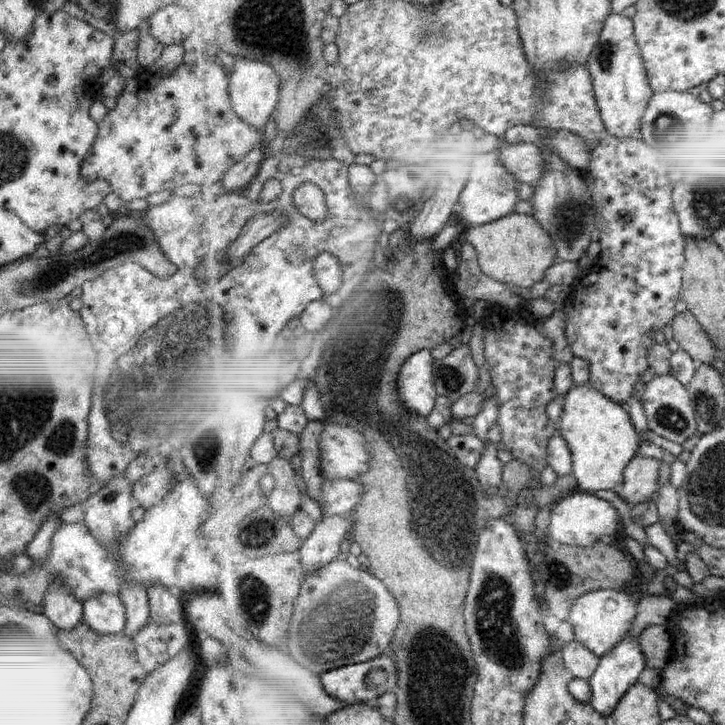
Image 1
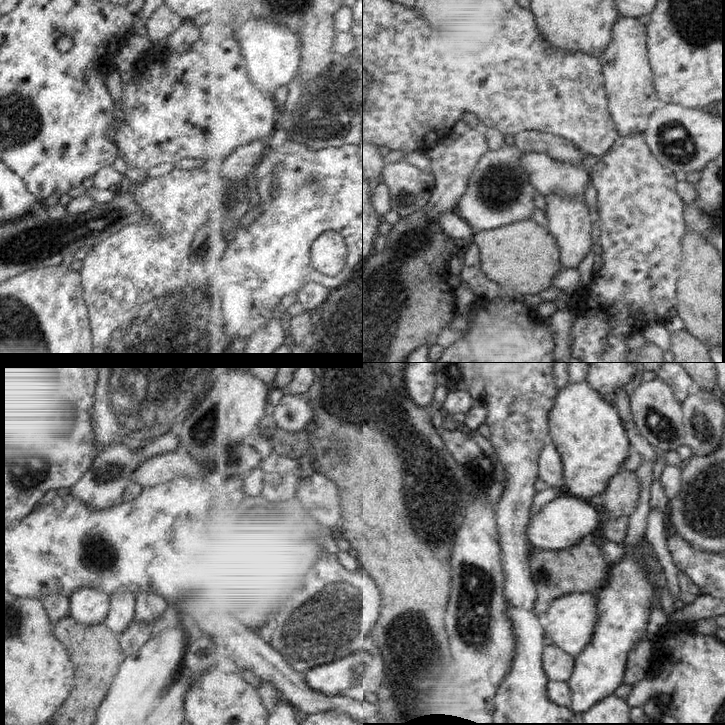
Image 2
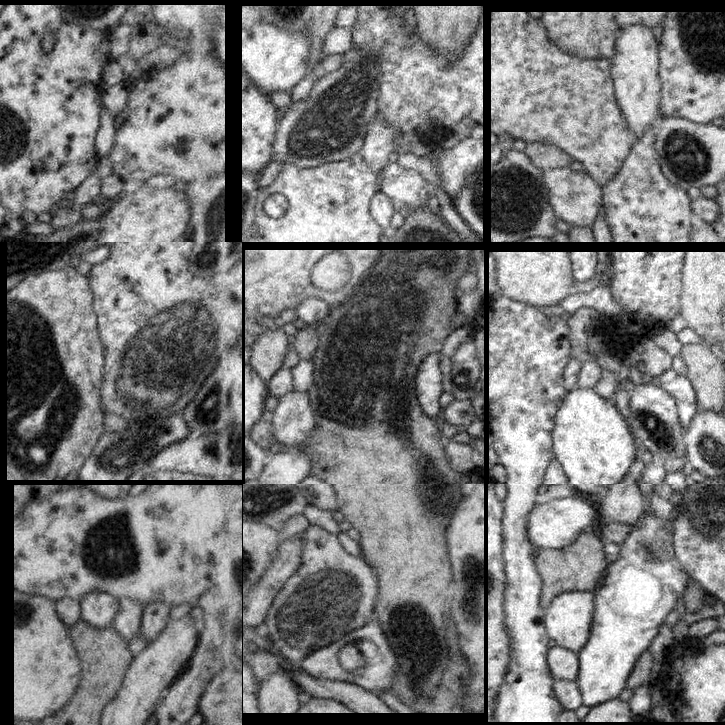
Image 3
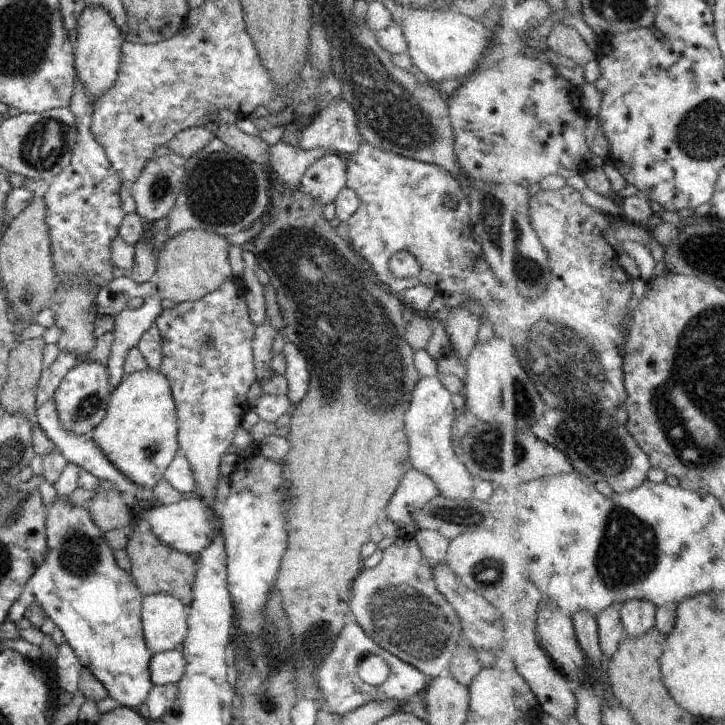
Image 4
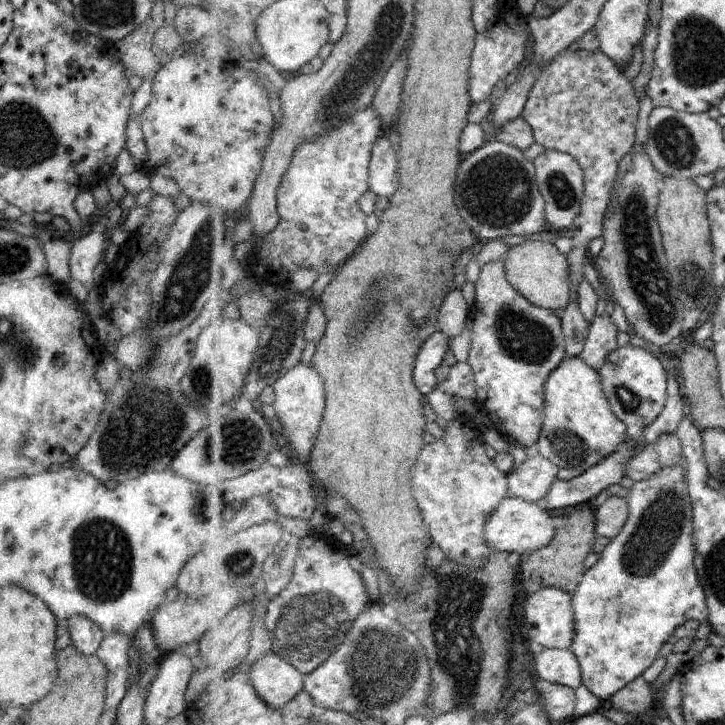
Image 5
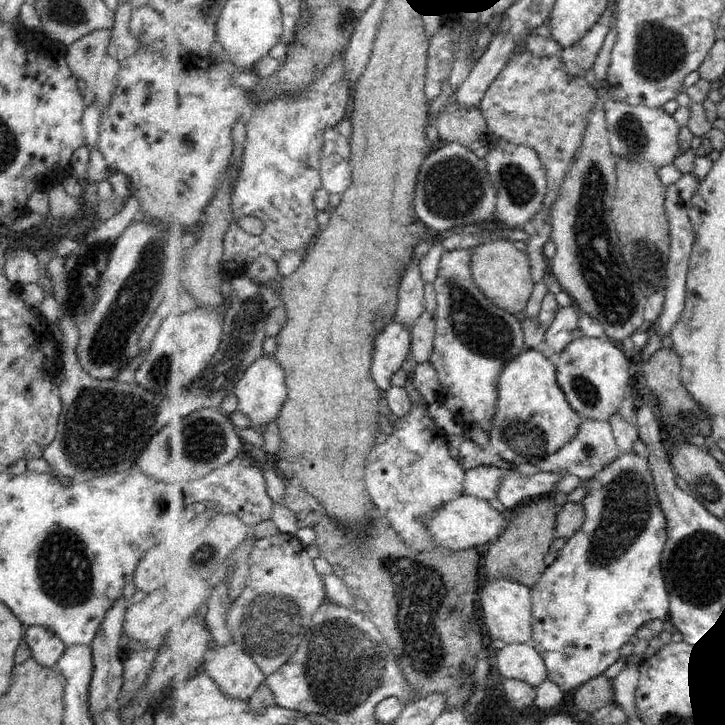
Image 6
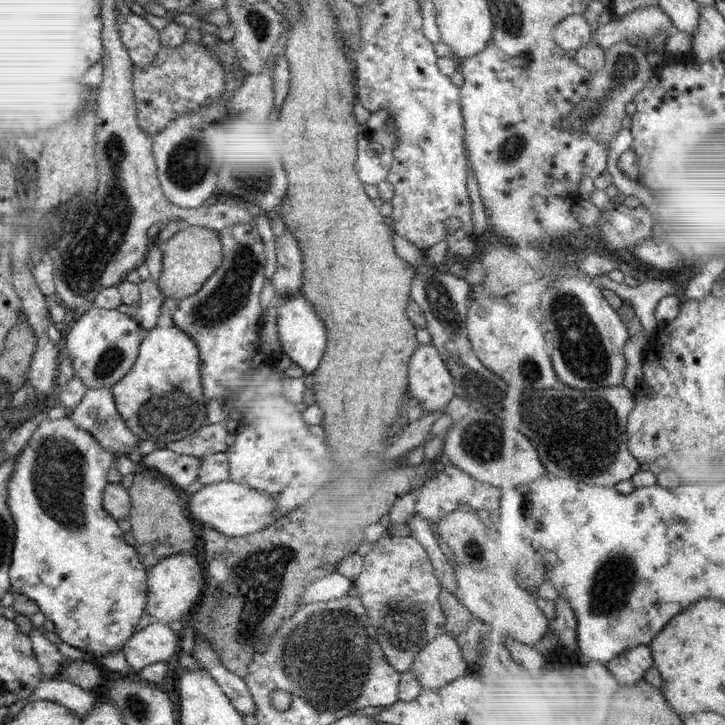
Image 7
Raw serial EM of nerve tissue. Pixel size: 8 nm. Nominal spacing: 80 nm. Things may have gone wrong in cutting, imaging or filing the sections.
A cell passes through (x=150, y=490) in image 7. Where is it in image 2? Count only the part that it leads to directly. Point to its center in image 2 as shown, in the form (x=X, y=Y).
(x=582, y=569)

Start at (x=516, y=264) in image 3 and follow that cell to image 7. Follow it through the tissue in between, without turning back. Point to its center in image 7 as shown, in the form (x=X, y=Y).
(x=188, y=257)

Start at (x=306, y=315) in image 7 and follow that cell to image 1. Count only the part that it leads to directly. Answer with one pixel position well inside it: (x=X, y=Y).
(x=416, y=389)

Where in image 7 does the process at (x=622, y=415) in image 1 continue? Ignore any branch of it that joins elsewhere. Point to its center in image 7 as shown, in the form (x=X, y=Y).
(x=158, y=399)

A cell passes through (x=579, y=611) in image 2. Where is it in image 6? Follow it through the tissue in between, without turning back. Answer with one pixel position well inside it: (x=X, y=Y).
(x=508, y=606)

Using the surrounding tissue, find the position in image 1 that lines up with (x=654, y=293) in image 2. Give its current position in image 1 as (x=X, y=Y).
(x=656, y=282)

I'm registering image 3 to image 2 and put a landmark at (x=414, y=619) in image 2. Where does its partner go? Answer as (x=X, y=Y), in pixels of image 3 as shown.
(x=416, y=610)

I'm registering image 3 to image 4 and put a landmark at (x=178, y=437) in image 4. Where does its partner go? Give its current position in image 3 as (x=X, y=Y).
(x=551, y=446)

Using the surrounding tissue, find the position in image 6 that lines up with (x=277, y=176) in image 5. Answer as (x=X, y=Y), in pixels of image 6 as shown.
(x=235, y=175)

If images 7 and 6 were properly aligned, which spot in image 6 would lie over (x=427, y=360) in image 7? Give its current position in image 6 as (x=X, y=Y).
(x=263, y=362)

